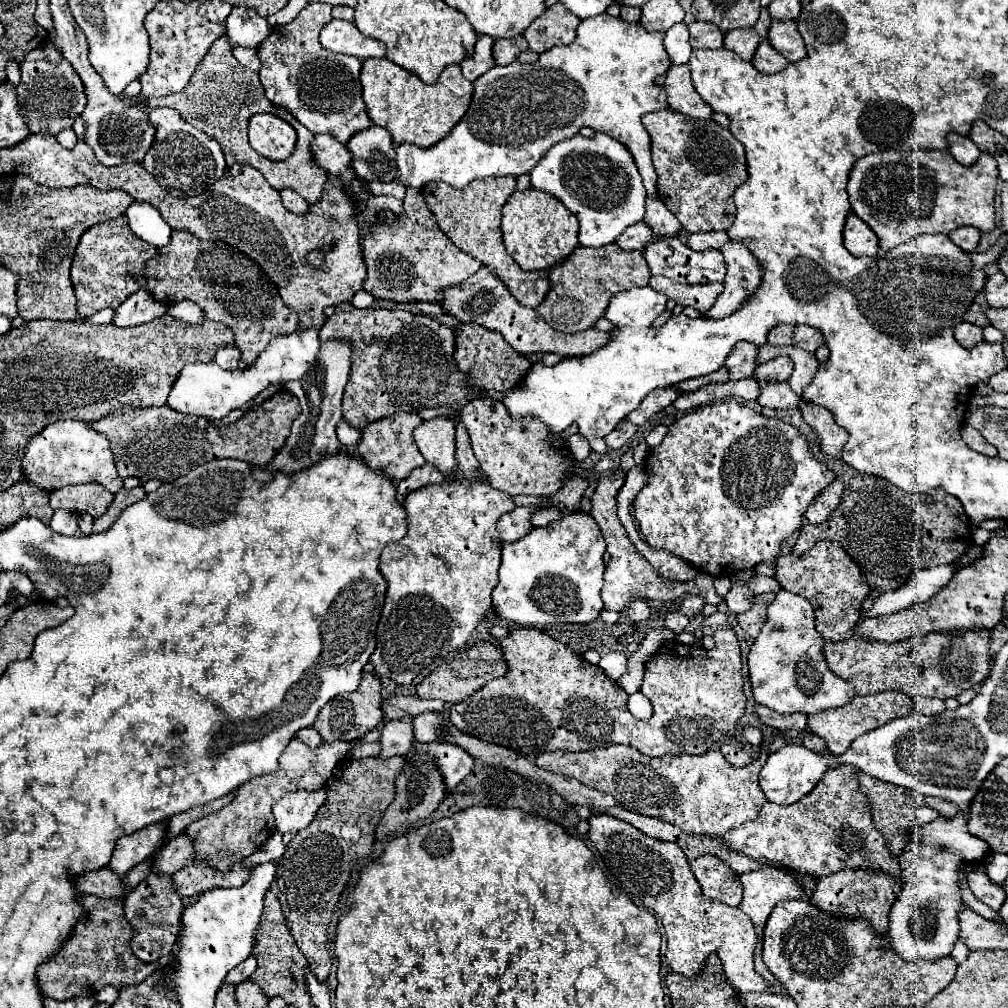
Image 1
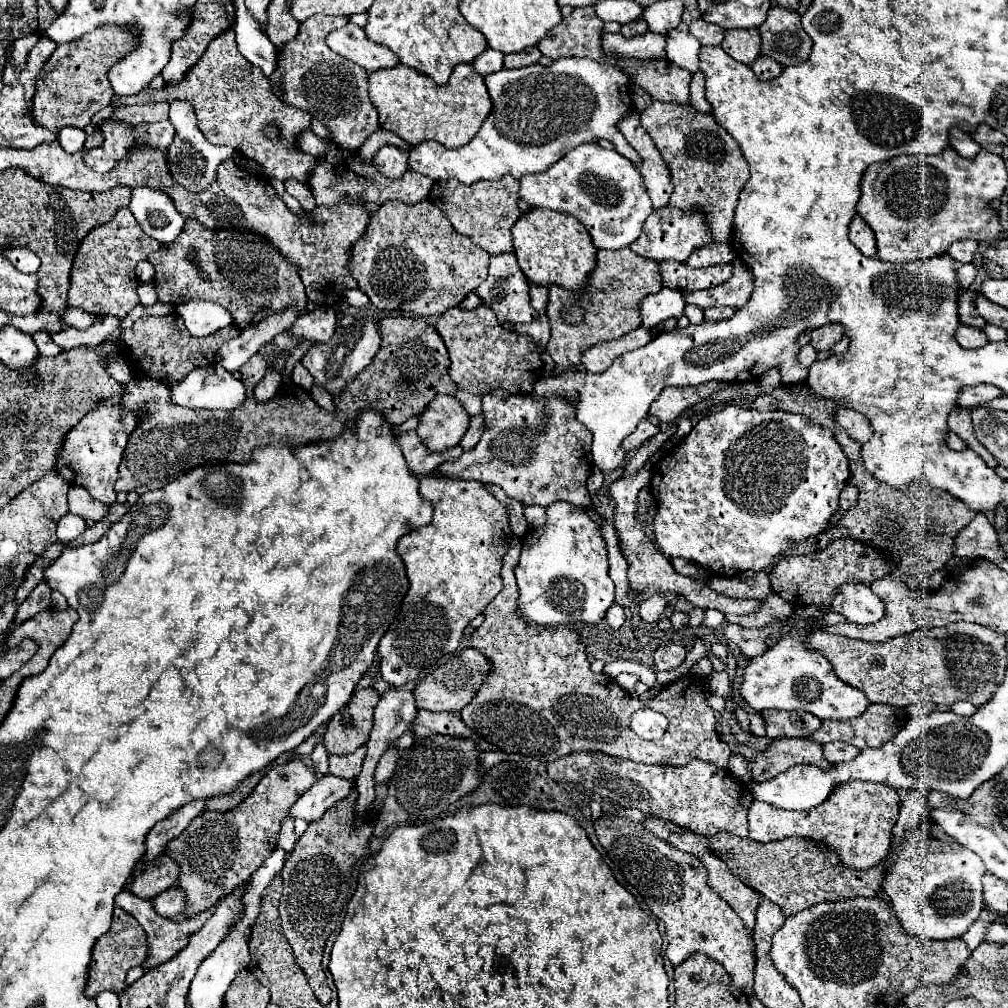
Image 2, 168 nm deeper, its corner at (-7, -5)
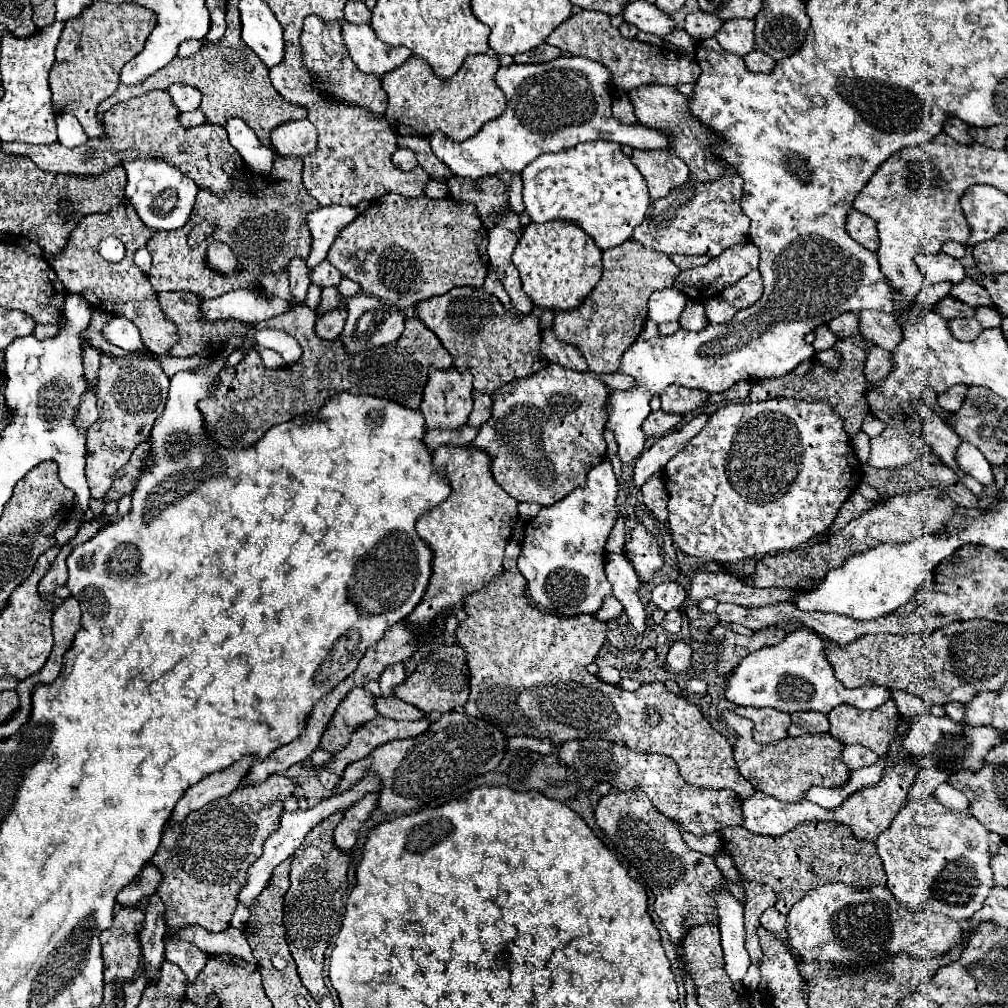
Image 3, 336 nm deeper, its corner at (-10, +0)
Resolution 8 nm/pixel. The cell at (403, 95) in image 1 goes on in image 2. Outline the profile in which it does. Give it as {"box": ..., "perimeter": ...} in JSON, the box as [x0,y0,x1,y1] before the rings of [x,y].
{"box":[369,64,491,148],"perimeter":[[[403,64],[375,70],[369,74],[369,96],[379,112],[381,128],[397,134],[411,146],[435,140],[445,148],[459,148],[477,134],[491,112],[491,98],[483,84],[483,76],[479,76],[471,64],[459,64],[443,86]]]}

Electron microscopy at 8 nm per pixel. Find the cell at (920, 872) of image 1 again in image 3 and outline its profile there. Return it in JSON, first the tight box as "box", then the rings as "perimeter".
{"box":[876,797,994,921],"perimeter":[[[910,797],[890,827],[876,839],[888,875],[886,887],[906,907],[930,907],[954,921],[968,921],[994,887],[988,829],[968,811],[942,807],[936,797]]]}

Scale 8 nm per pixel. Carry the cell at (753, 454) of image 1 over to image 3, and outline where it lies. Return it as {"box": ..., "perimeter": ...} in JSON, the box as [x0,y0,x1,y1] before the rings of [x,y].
{"box":[662,397,860,565],"perimeter":[[[776,397],[776,399],[758,401],[758,403],[730,403],[722,409],[718,409],[716,413],[712,413],[710,419],[706,421],[706,425],[702,427],[702,431],[690,439],[686,449],[676,453],[666,463],[662,477],[664,477],[666,491],[670,495],[670,499],[668,499],[670,533],[672,533],[674,541],[678,543],[678,547],[686,555],[702,557],[706,561],[718,561],[720,565],[724,565],[724,563],[736,563],[736,561],[744,561],[744,559],[752,559],[752,557],[774,555],[778,551],[796,549],[800,543],[826,531],[832,525],[842,503],[852,495],[852,491],[860,483],[860,461],[856,459],[854,449],[850,447],[850,439],[848,439],[846,431],[842,429],[840,415],[828,403],[802,401],[802,399],[792,399],[792,397]]]}

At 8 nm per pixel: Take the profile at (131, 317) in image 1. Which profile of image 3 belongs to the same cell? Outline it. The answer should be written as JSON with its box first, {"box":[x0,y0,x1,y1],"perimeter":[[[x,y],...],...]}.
{"box":[32,325,58,339],"perimeter":[[[36,325],[34,331],[32,331],[32,335],[36,339],[48,339],[48,337],[52,337],[56,333],[58,333],[58,325]]]}

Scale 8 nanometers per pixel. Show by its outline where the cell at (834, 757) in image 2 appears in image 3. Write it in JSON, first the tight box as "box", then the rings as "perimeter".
{"box":[842,745,880,771],"perimeter":[[[846,745],[844,751],[842,751],[842,761],[854,771],[854,769],[862,769],[862,767],[868,767],[868,765],[876,765],[880,761],[880,757],[866,747]]]}

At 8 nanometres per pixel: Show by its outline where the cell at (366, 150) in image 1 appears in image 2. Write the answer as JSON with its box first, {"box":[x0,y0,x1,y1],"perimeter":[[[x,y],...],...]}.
{"box":[373,146,407,180],"perimeter":[[[383,146],[375,158],[373,164],[379,174],[387,176],[389,180],[397,180],[405,174],[407,170],[407,152],[397,148],[397,146]]]}

